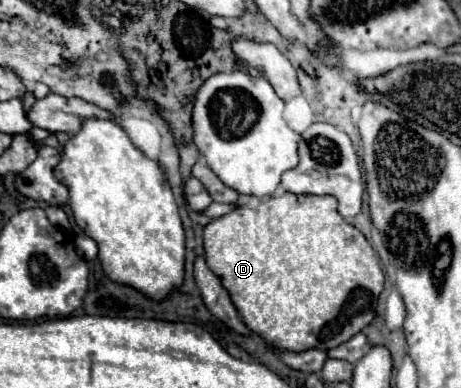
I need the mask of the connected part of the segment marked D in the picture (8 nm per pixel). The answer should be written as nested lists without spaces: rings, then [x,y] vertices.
[[[283,193],[281,197],[271,197],[267,201],[261,201],[257,209],[249,209],[249,207],[239,207],[219,219],[213,219],[211,223],[207,223],[203,227],[203,247],[205,247],[205,261],[209,265],[209,269],[221,279],[223,287],[229,291],[241,319],[245,321],[245,325],[263,335],[269,343],[273,343],[275,347],[283,347],[289,351],[303,351],[307,347],[315,347],[319,343],[319,349],[327,351],[331,347],[337,347],[341,343],[345,343],[347,339],[351,339],[355,333],[359,333],[365,325],[371,323],[371,319],[375,317],[375,303],[379,293],[383,291],[383,271],[379,267],[379,257],[373,251],[373,247],[369,245],[369,241],[365,239],[365,235],[355,229],[353,225],[349,225],[339,213],[337,213],[337,199],[331,195],[293,195],[293,193]]]

